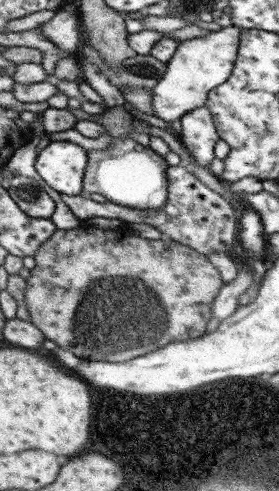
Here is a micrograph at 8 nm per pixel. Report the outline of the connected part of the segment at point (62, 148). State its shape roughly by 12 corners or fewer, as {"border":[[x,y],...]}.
{"border":[[49,141],[34,168],[58,194],[81,190],[87,154],[80,145]]}

